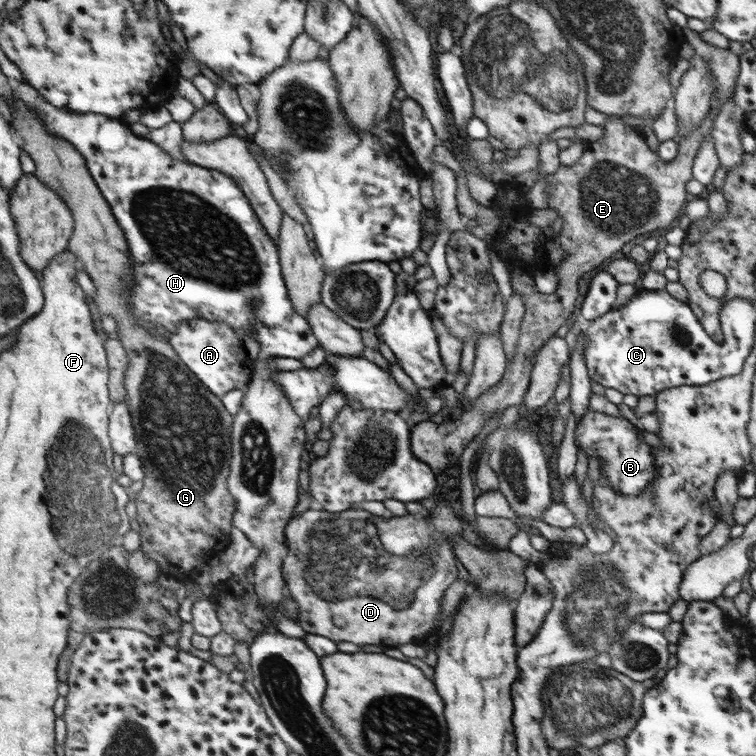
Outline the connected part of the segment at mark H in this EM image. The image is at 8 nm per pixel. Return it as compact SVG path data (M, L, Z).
M12 80L16 88L17 96L24 99L31 106L38 108L42 118L45 119L46 125L50 130L66 139L72 141L86 155L89 163L89 168L93 172L93 176L101 186L102 192L108 199L109 206L113 208L113 214L116 216L118 223L121 224L122 230L125 231L126 239L129 240L131 253L134 257L134 289L130 289L130 299L132 302L132 310L142 322L150 322L156 329L166 333L176 333L178 326L182 321L189 321L192 318L202 318L206 320L214 320L216 322L226 322L228 326L232 326L234 331L242 338L248 334L248 328L252 326L250 320L255 320L256 326L256 342L260 344L260 355L263 356L278 356L284 358L300 359L307 354L313 352L315 348L321 346L321 342L314 335L313 328L310 326L308 320L300 315L293 306L292 300L289 298L289 289L285 285L285 278L282 278L284 270L280 270L280 263L278 262L278 250L274 246L270 246L269 232L266 231L264 224L259 218L256 218L252 203L248 196L237 185L229 175L223 174L218 170L206 169L202 166L197 166L187 162L181 162L173 158L170 153L165 151L155 140L142 140L134 133L130 132L126 126L122 126L114 117L107 117L105 114L98 113L72 113L68 110L57 108L47 102L41 95L27 82L15 82Z

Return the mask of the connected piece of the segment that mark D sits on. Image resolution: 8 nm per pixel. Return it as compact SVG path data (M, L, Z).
M443 495L439 497L440 502L437 502L432 514L424 512L415 516L408 514L402 518L392 516L384 519L364 510L330 513L309 509L286 526L290 551L285 559L283 574L290 596L300 607L296 622L300 623L308 635L316 632L336 642L344 640L354 644L423 644L426 634L440 624L440 621L434 622L434 618L438 618L442 612L442 602L436 600L444 598L444 590L459 574L450 541L460 538L462 522L453 513L455 509L450 506L452 503L446 501Z

